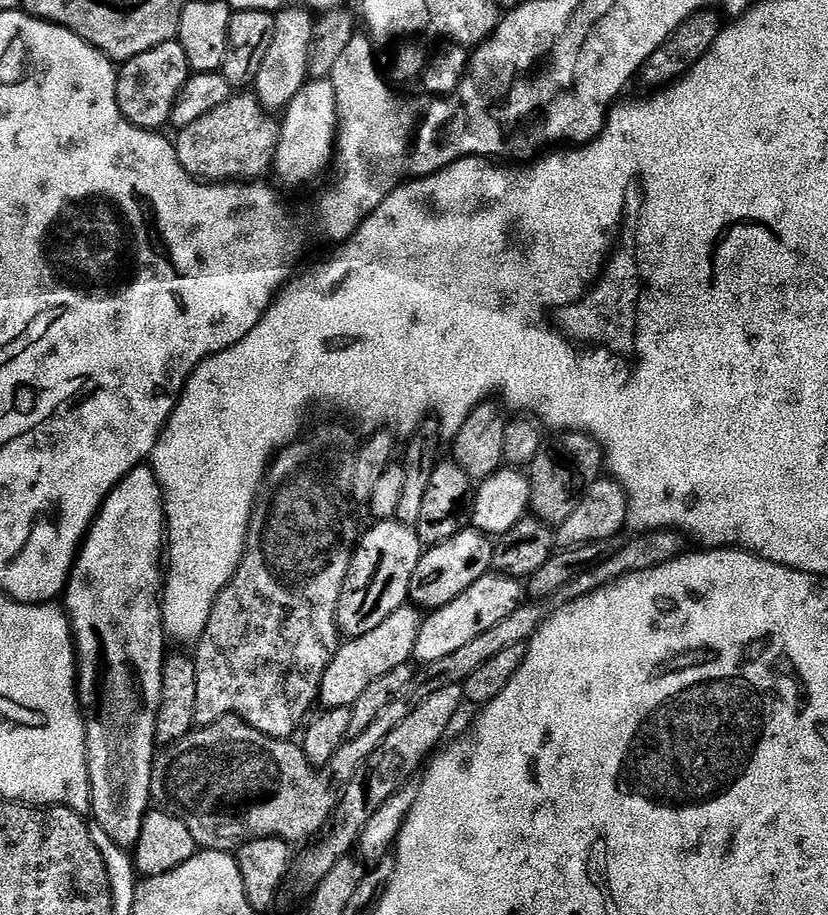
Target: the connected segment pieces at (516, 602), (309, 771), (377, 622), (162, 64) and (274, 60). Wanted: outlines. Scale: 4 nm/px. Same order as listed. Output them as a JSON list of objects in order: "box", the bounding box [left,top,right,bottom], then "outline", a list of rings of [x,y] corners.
[{"box":[412,574,525,666],"outline":[[[499,574],[483,576],[478,582],[474,582],[474,586],[470,586],[462,595],[454,598],[454,602],[429,611],[421,619],[412,660],[420,663],[420,666],[427,666],[442,658],[450,658],[454,650],[462,650],[462,646],[474,642],[478,634],[486,634],[486,630],[498,626],[502,618],[514,614],[516,609],[521,607],[523,600],[520,599],[525,599],[525,596],[525,589],[519,579]]]},{"box":[164,702,406,852],"outline":[[[394,702],[386,710],[382,710],[382,714],[374,718],[370,730],[362,734],[362,738],[345,742],[336,751],[334,758],[330,758],[330,762],[326,762],[322,767],[308,761],[299,743],[291,739],[272,740],[252,727],[247,719],[226,716],[218,725],[220,741],[217,744],[212,744],[209,748],[196,748],[193,752],[184,752],[180,760],[173,762],[172,769],[164,780],[164,800],[168,803],[165,804],[167,811],[184,823],[186,830],[190,830],[190,834],[201,849],[209,852],[236,850],[240,845],[247,844],[249,840],[261,840],[271,836],[285,840],[290,846],[297,846],[296,844],[300,843],[303,845],[325,831],[344,789],[354,778],[354,774],[363,766],[366,758],[370,758],[370,754],[374,754],[374,750],[382,746],[388,733],[403,722],[406,708],[402,705],[403,703]]]},{"box":[336,518,422,638],"outline":[[[395,518],[381,519],[372,525],[373,528],[355,545],[350,570],[338,598],[336,626],[344,638],[365,636],[370,630],[378,630],[390,614],[409,603],[410,582],[422,555],[415,527],[402,525]]]},{"box":[116,39,190,130],"outline":[[[179,39],[159,44],[154,46],[154,50],[146,50],[146,54],[138,54],[134,58],[123,61],[119,65],[116,77],[116,101],[122,110],[122,114],[131,124],[139,128],[149,130],[163,129],[163,124],[167,125],[172,119],[174,102],[178,98],[178,94],[182,94],[189,75],[190,69],[186,62],[186,50],[182,50]]]},{"box":[254,6,316,114],"outline":[[[295,6],[282,8],[275,13],[275,17],[274,38],[270,38],[270,50],[266,54],[266,62],[262,62],[262,70],[258,70],[258,78],[254,85],[256,99],[273,114],[287,108],[294,94],[298,94],[298,90],[302,90],[302,86],[308,83],[310,79],[308,63],[316,29],[314,16],[304,8]]]}]

